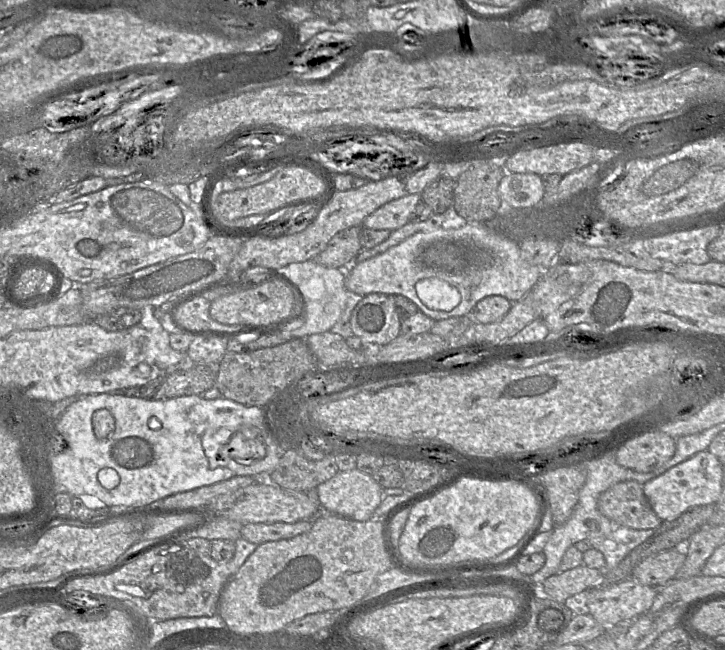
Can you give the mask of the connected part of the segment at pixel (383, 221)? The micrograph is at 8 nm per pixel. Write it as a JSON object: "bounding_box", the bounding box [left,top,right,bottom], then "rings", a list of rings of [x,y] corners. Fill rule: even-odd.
{"bounding_box":[362,194,421,230],"rings":[[[408,194],[390,201],[367,216],[362,226],[373,230],[399,229],[409,222],[411,213],[420,201],[421,194]]]}

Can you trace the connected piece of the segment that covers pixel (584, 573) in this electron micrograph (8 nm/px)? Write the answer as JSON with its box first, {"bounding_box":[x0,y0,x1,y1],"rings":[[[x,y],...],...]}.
{"bounding_box":[542,564,605,603],"rings":[[[582,564],[546,578],[542,589],[548,598],[564,603],[569,597],[605,584],[605,571]]]}

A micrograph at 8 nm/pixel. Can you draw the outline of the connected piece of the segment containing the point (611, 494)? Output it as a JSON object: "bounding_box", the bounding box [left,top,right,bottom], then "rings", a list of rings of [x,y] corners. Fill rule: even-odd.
{"bounding_box":[598,481,662,529],"rings":[[[635,481],[616,483],[601,493],[598,510],[610,520],[632,529],[657,529],[662,524],[643,492],[643,485]]]}

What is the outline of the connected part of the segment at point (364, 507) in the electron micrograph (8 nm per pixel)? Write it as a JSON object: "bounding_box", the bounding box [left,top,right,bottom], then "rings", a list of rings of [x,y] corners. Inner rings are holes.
{"bounding_box":[317,468,383,521],"rings":[[[356,468],[338,471],[317,486],[320,511],[367,521],[383,499],[383,488],[372,475]]]}

